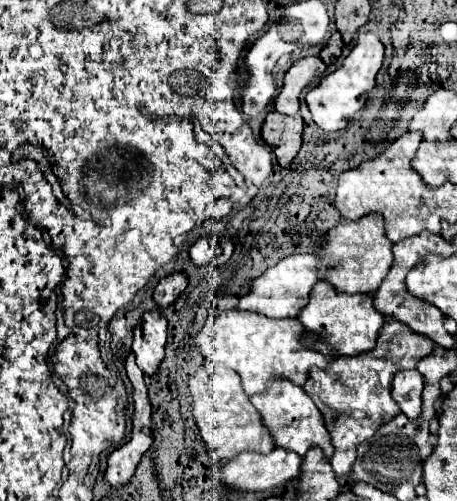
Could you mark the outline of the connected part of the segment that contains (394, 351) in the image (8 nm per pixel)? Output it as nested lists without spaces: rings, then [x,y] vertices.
[[[385,321],[373,351],[361,353],[357,357],[343,355],[337,357],[327,369],[313,367],[309,371],[309,379],[303,385],[303,389],[323,413],[325,427],[331,433],[331,441],[335,447],[331,465],[337,475],[347,475],[357,457],[357,445],[369,439],[383,423],[387,423],[401,411],[395,399],[391,397],[393,375],[401,369],[413,369],[419,359],[433,351],[433,347],[435,343],[427,335],[411,331],[405,323]]]

